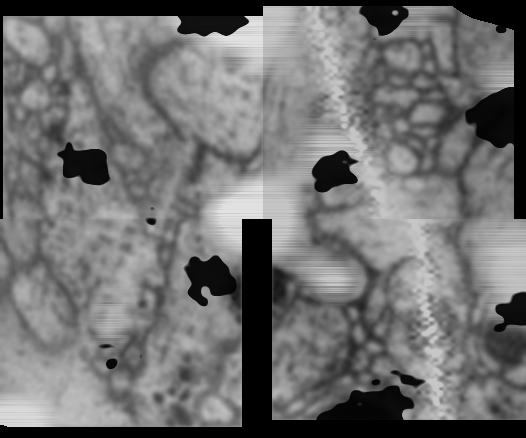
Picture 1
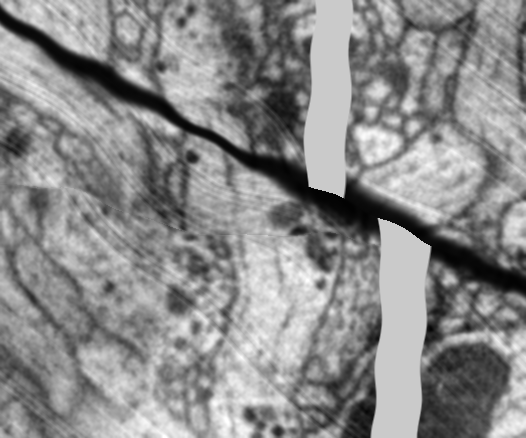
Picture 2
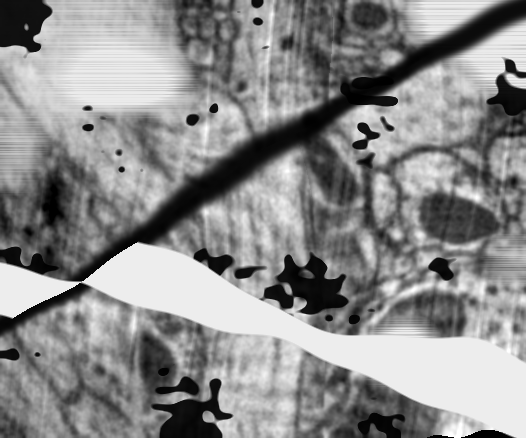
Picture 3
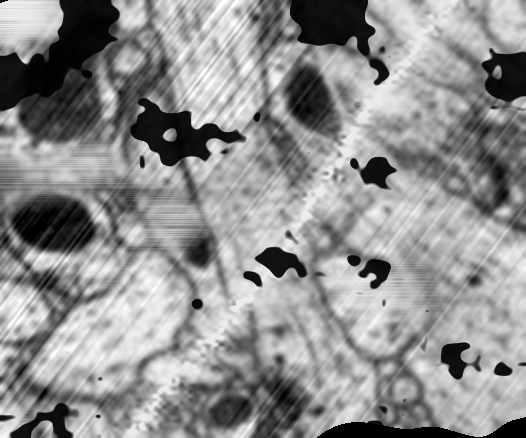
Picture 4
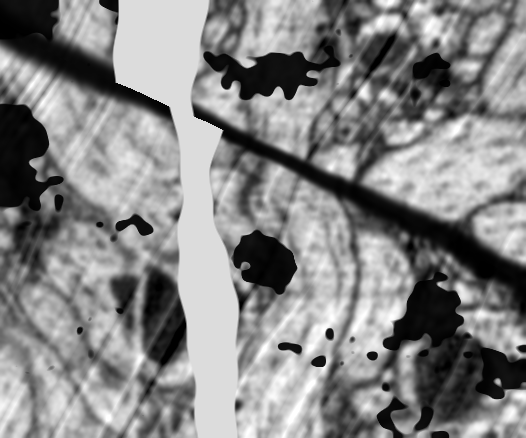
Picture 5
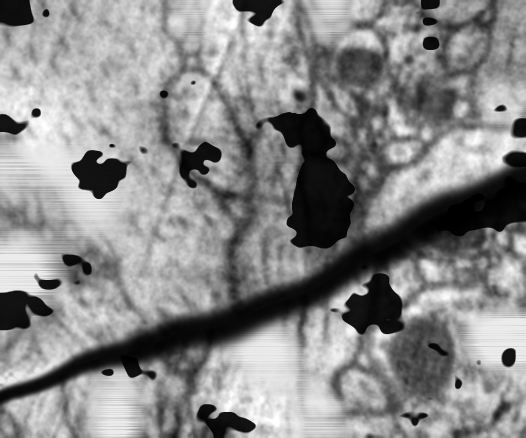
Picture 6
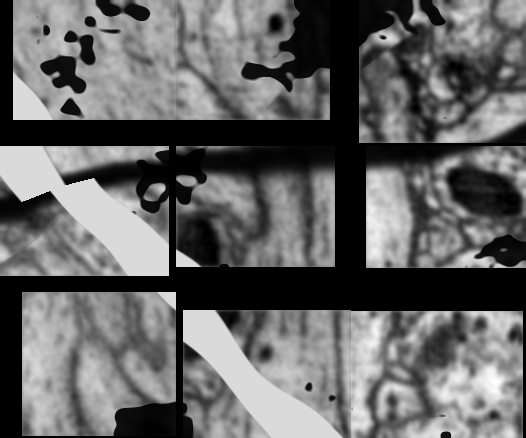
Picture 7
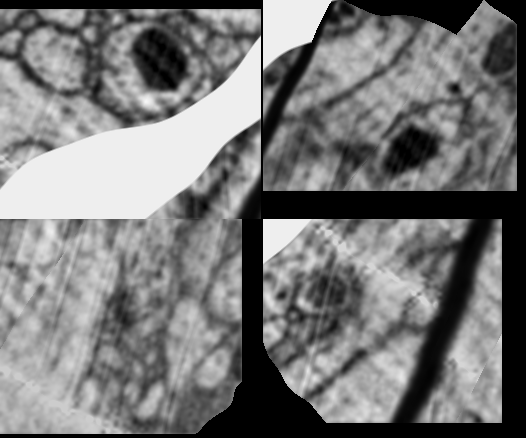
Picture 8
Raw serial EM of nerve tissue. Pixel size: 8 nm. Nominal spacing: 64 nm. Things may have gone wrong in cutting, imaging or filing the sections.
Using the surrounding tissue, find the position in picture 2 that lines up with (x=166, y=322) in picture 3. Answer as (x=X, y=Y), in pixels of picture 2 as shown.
(x=197, y=263)

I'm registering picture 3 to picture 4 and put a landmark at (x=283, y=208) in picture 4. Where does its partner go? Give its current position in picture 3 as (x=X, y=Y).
(x=224, y=210)

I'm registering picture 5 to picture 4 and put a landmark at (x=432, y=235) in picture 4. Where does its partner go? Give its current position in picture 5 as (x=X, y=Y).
(x=101, y=124)

